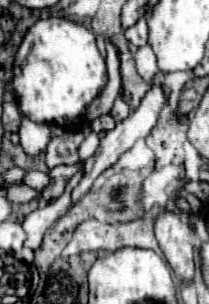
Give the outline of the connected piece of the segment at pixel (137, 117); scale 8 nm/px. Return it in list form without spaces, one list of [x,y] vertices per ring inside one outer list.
[[[158,73],[158,75],[152,79],[150,89],[148,89],[146,95],[142,97],[140,105],[138,105],[124,121],[116,123],[116,127],[114,127],[112,131],[106,131],[106,133],[104,133],[104,137],[102,137],[102,141],[100,141],[100,147],[98,147],[96,153],[84,163],[84,177],[82,177],[82,181],[78,183],[78,187],[74,189],[74,193],[72,193],[72,201],[78,201],[78,199],[92,187],[92,183],[96,181],[96,177],[98,177],[104,169],[112,167],[112,165],[120,159],[122,153],[126,153],[128,149],[132,149],[138,139],[146,139],[146,137],[150,135],[150,131],[154,129],[154,125],[156,125],[156,121],[158,121],[158,117],[160,117],[160,111],[162,111],[162,107],[166,105],[166,101],[168,101],[168,99],[166,99],[166,93],[164,93],[164,73]]]

